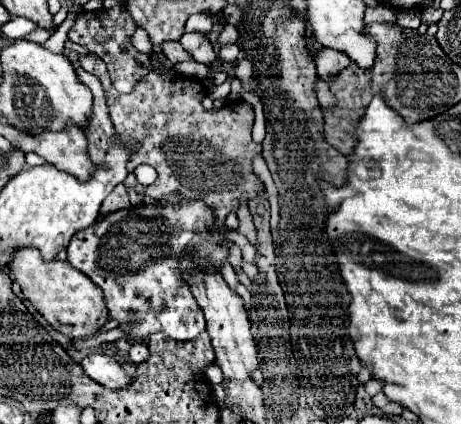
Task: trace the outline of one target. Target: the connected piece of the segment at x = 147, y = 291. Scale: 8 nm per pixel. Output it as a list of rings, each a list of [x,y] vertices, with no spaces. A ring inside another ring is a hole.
[[[171,195],[163,201],[163,207],[131,207],[115,211],[103,219],[99,219],[93,227],[79,231],[69,247],[67,247],[67,261],[85,273],[95,285],[99,285],[105,293],[105,301],[109,307],[109,315],[121,321],[121,329],[125,335],[153,335],[157,331],[169,335],[171,339],[185,341],[193,339],[201,331],[205,331],[203,311],[195,303],[189,285],[181,279],[179,273],[179,255],[187,253],[197,263],[211,263],[219,271],[219,263],[227,261],[227,247],[223,245],[223,229],[215,227],[213,213],[203,201],[183,201],[177,195]]]

